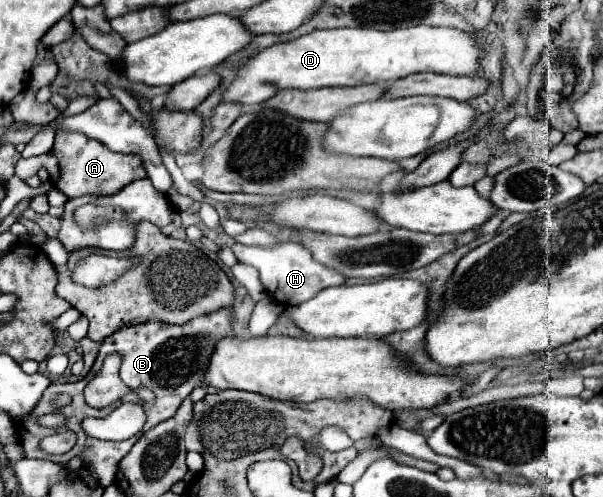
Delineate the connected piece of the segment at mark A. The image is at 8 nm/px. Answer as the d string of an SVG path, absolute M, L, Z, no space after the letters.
M58 131L54 147L48 153L28 159L20 158L16 163L16 175L24 181L36 175L40 167L48 171L52 185L60 189L68 199L76 199L82 195L114 195L134 179L146 177L138 155L112 153L96 139L86 139L86 135L78 131Z

